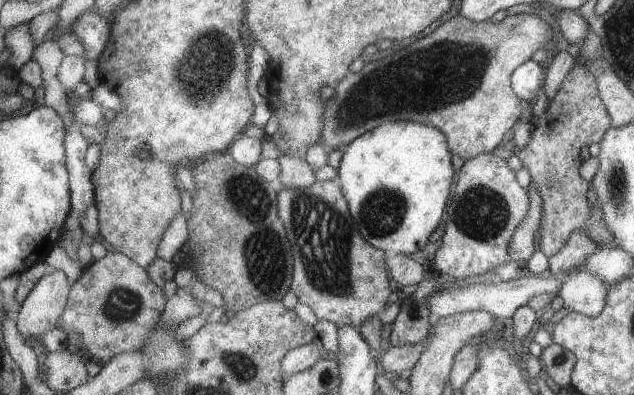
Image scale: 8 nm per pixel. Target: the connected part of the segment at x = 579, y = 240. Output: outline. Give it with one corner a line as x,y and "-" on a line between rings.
584,229
574,230
564,246
547,258
547,272
558,275
581,267
586,257
591,255
596,247
595,242

